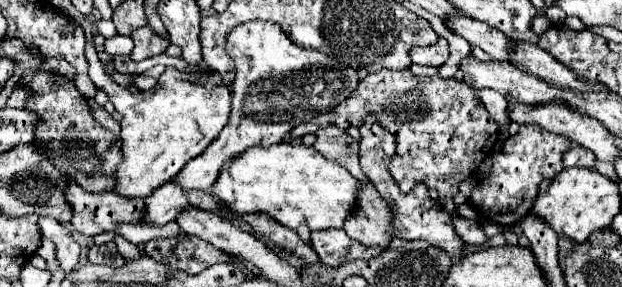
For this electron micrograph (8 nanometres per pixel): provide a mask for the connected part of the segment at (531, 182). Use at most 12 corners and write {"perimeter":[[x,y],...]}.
{"perimeter":[[521,124],[469,202],[501,226],[563,170],[569,138]]}

